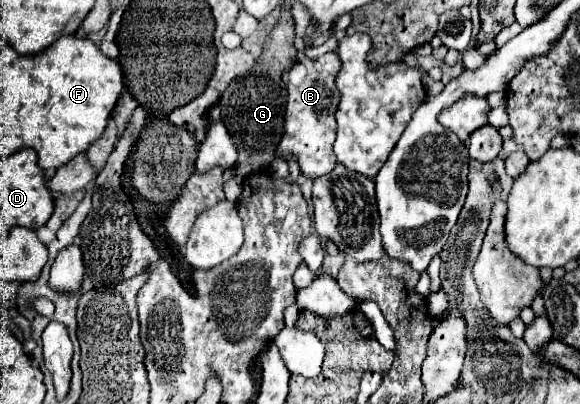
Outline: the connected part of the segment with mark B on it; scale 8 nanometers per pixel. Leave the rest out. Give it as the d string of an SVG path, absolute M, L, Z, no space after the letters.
M326 53L320 59L300 59L300 67L292 67L284 71L282 81L288 89L288 103L284 115L284 135L276 149L278 157L296 155L300 161L300 169L310 179L326 175L336 165L336 155L332 151L332 143L336 137L336 107L338 107L338 89L334 85L334 77L340 71L338 53Z

